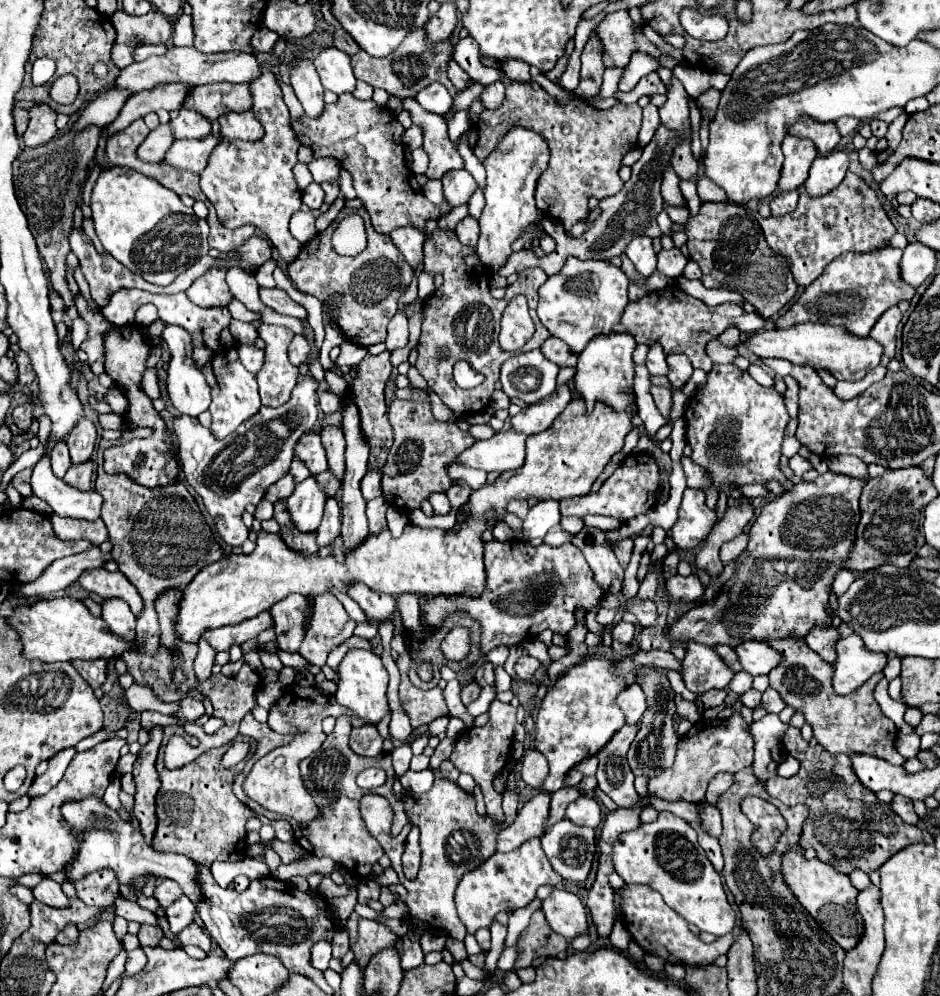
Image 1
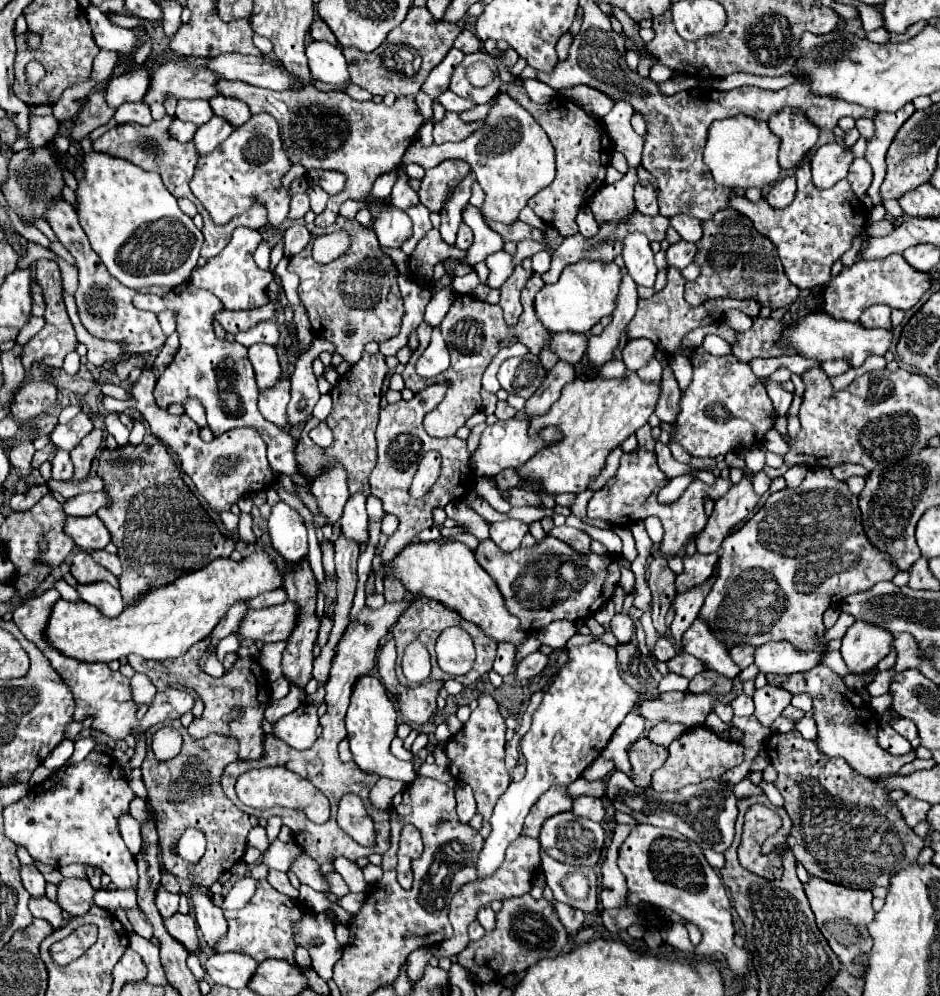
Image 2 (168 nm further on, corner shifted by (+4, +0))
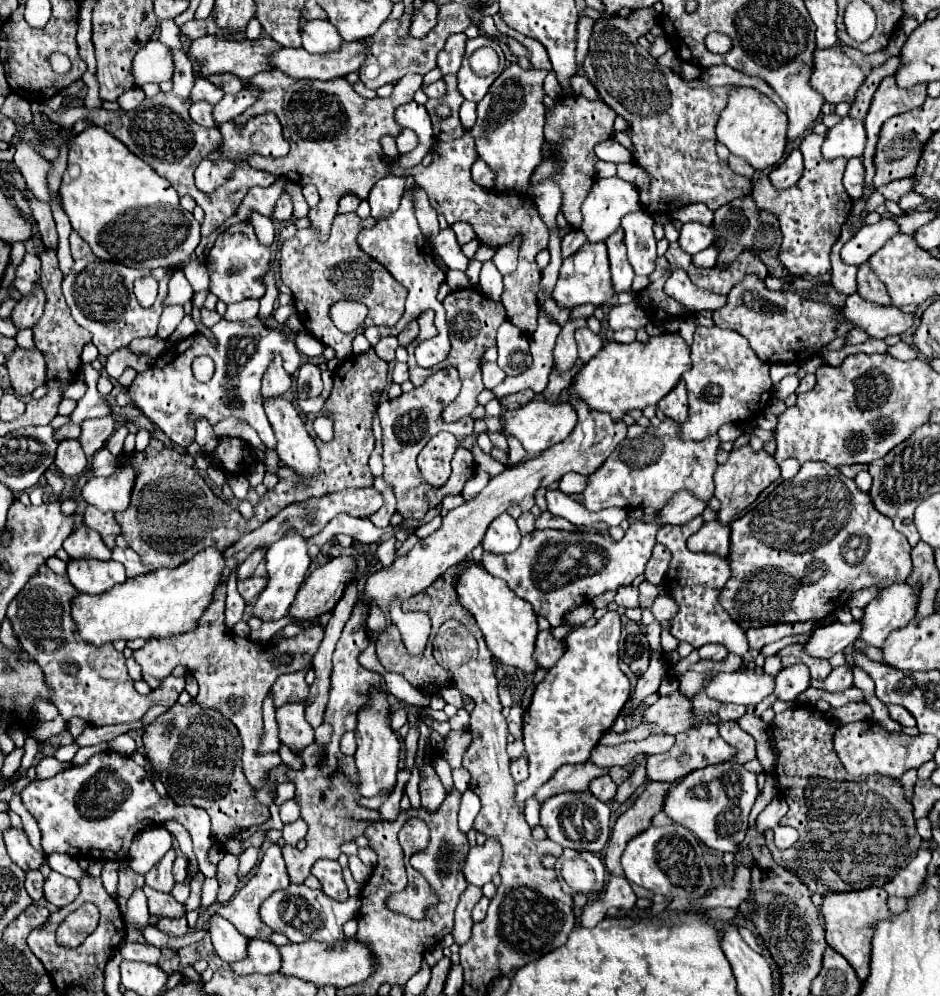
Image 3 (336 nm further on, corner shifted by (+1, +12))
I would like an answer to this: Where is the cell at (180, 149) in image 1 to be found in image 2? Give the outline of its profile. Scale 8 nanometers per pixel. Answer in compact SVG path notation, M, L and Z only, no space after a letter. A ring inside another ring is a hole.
M213 116L207 124L199 126L193 142L199 150L199 154L209 154L213 148L217 148L217 144L221 144L229 134L233 132L233 126L221 118L221 116Z

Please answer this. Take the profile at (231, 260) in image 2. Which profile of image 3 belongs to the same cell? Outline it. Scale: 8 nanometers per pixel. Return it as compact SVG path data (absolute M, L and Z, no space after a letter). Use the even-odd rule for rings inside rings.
M246 220L232 224L222 234L218 234L206 258L206 266L210 272L210 292L216 294L224 304L242 302L246 298L262 298L266 292L262 276L268 270L268 262L270 262L270 250L256 240L252 222Z

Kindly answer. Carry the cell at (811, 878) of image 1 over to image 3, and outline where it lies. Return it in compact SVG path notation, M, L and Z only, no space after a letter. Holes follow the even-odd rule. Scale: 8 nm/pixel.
M876 886L864 888L862 892L828 892L828 896L822 898L826 942L850 962L860 980L866 980L870 970L870 940L874 934L874 924L876 920L890 916L886 898L888 894L884 892L884 888Z

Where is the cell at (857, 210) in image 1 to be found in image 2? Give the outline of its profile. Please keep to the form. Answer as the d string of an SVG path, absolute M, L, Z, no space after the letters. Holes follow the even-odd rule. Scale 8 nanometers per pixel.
M803 161L797 166L795 176L797 196L785 208L773 208L765 198L751 202L737 194L731 196L729 206L743 212L753 222L757 232L775 244L787 278L801 290L813 290L815 286L821 286L829 280L833 262L851 248L853 236L865 228L867 210L855 198L847 180L839 180L829 190L817 188L811 180L809 161Z

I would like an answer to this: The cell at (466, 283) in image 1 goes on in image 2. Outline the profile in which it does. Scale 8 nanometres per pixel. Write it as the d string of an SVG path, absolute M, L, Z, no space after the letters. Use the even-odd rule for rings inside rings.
M533 274L527 284L525 284L525 290L523 290L523 314L521 314L521 320L515 324L515 326L507 326L501 318L501 306L491 306L487 302L481 302L481 300L475 300L473 296L457 296L455 302L451 304L447 316L443 318L441 322L441 332L443 332L443 338L449 346L449 354L451 354L451 366L449 370L445 370L441 376L437 378L421 378L417 372L415 372L415 362L419 358L419 354L423 352L425 348L425 342L423 342L423 324L421 328L417 328L417 336L419 336L419 348L417 352L411 356L411 360L407 362L405 366L405 372L403 372L403 380L405 380L405 386L409 390L423 390L435 382L441 382L441 380L449 380L449 392L445 396L445 400L441 402L439 408L435 408L433 412L429 412L429 416L425 416L425 430L429 436L437 436L437 438L443 438L443 436L455 436L455 432L475 414L481 410L481 374L485 372L487 364L491 362L491 358L499 352L499 348L503 346L511 346L515 342L523 342L531 354L539 354L545 340L549 338L549 332L545 330L545 326L541 324L541 320L537 318L535 314L535 294L543 288L543 280L539 274Z

